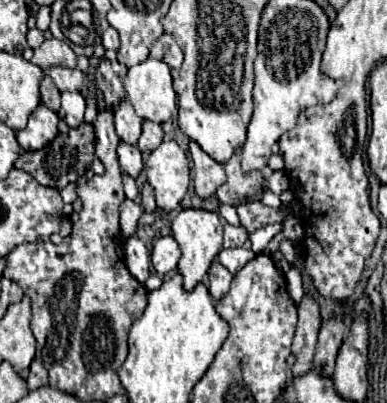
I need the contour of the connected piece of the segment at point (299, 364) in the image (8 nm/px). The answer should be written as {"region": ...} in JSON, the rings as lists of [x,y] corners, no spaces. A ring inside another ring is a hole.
{"region":[[[304,294],[298,306],[298,326],[292,344],[292,350],[298,358],[296,364],[292,366],[292,376],[300,376],[302,372],[310,370],[320,326],[322,326],[322,318],[320,318],[318,302],[310,294]]]}

